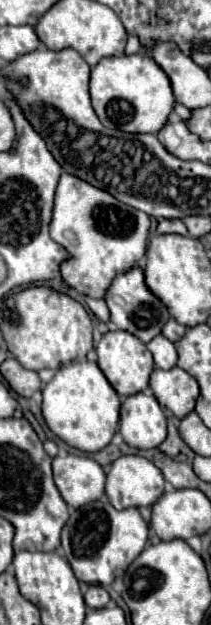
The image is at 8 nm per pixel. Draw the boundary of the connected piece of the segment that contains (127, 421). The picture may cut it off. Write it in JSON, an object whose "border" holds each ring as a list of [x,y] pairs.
{"border":[[[133,394],[121,404],[119,432],[133,448],[157,448],[167,436],[167,418],[153,394]]]}

